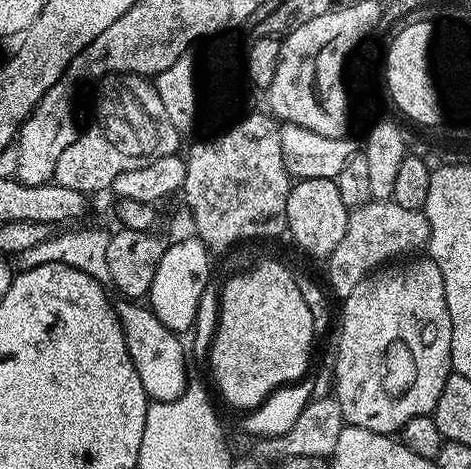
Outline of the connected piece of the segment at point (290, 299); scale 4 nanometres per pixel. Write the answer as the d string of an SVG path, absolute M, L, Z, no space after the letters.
M262 261L226 281L222 289L222 310L218 330L210 345L210 369L222 397L234 409L249 411L264 403L282 386L299 382L307 376L310 348L314 345L314 313L298 286L298 281L278 261Z

